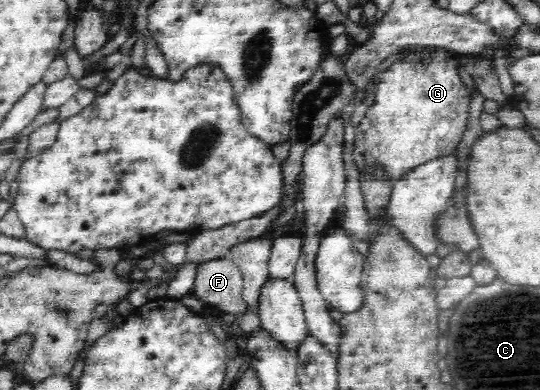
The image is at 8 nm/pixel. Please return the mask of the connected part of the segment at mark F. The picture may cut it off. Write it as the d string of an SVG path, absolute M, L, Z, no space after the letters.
M232 258L199 264L190 294L203 304L219 308L222 315L234 314L241 320L248 305L242 298L242 272Z

